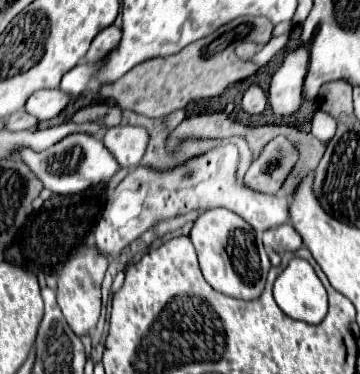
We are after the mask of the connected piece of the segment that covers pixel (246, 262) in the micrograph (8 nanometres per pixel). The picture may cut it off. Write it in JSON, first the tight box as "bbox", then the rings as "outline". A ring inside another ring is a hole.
{"bbox":[190,209,270,301],"outline":[[[208,209],[196,219],[190,239],[196,247],[202,275],[216,291],[242,301],[260,297],[270,271],[270,259],[260,245],[256,231],[240,215],[228,209]]]}

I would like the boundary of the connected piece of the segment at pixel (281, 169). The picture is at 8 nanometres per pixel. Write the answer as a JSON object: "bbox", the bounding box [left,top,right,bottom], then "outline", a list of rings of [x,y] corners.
{"bbox":[244,137,296,195],"outline":[[[276,137],[274,141],[270,141],[264,153],[252,161],[244,177],[244,185],[252,191],[274,195],[282,187],[296,159],[296,147],[286,137]]]}

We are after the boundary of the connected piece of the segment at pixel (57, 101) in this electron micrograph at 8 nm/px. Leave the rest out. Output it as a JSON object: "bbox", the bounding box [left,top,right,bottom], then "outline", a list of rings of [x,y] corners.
{"bbox":[26,89,72,121],"outline":[[[42,89],[42,91],[36,91],[28,99],[26,111],[30,115],[38,117],[40,121],[44,121],[44,119],[52,119],[52,117],[60,115],[70,101],[72,101],[72,97],[66,95],[62,89]]]}

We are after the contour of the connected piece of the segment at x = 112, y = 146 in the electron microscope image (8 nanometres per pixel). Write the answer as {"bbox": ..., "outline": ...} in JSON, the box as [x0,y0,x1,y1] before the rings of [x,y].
{"bbox":[102,125,148,169],"outline":[[[118,125],[118,127],[106,129],[102,141],[122,169],[132,169],[140,163],[146,151],[148,133],[142,127]]]}

